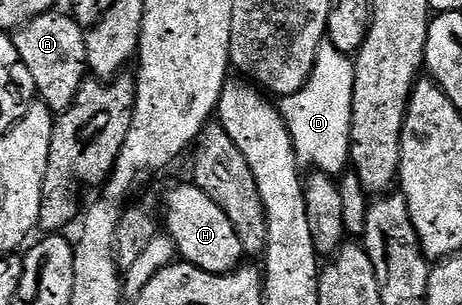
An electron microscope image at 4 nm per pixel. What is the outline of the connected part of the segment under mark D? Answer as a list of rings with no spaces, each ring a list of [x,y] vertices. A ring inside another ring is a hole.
[[[330,47],[317,51],[312,72],[298,93],[283,96],[278,110],[292,138],[297,164],[313,172],[331,177],[345,174],[350,163],[350,125],[352,124],[352,98],[356,64],[345,52]]]

